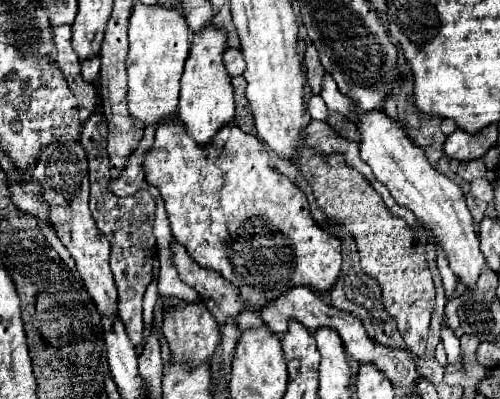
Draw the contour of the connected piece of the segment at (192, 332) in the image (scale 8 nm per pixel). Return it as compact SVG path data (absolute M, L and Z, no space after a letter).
M171 298L167 300L167 308L177 308L177 312L167 314L167 320L163 322L163 334L169 342L173 362L183 362L187 368L197 368L201 364L207 364L211 368L211 360L215 358L215 352L221 344L221 326L211 316L207 306L187 304L185 300Z

